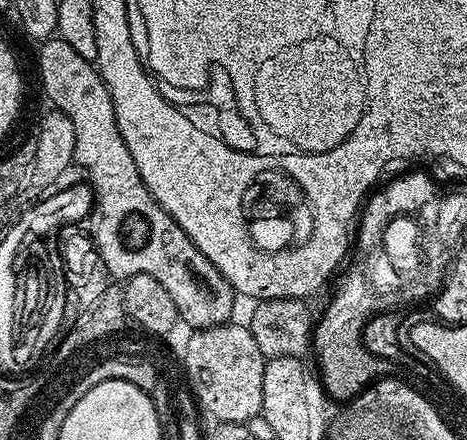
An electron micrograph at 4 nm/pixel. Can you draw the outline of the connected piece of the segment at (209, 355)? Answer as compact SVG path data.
M225 323L209 329L197 329L182 353L182 363L192 375L198 393L195 400L217 422L246 423L251 417L263 414L262 375L266 358L258 351L254 335L247 324Z

